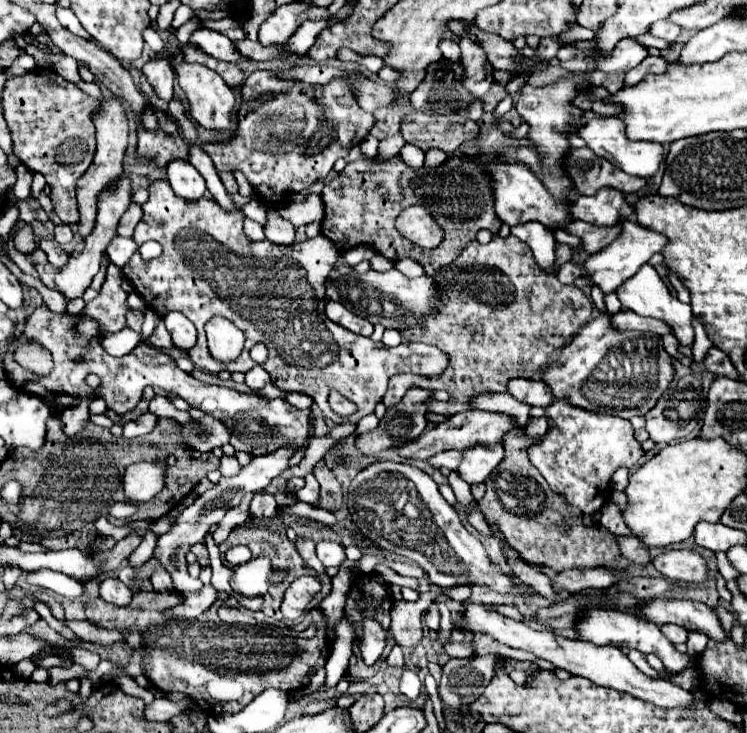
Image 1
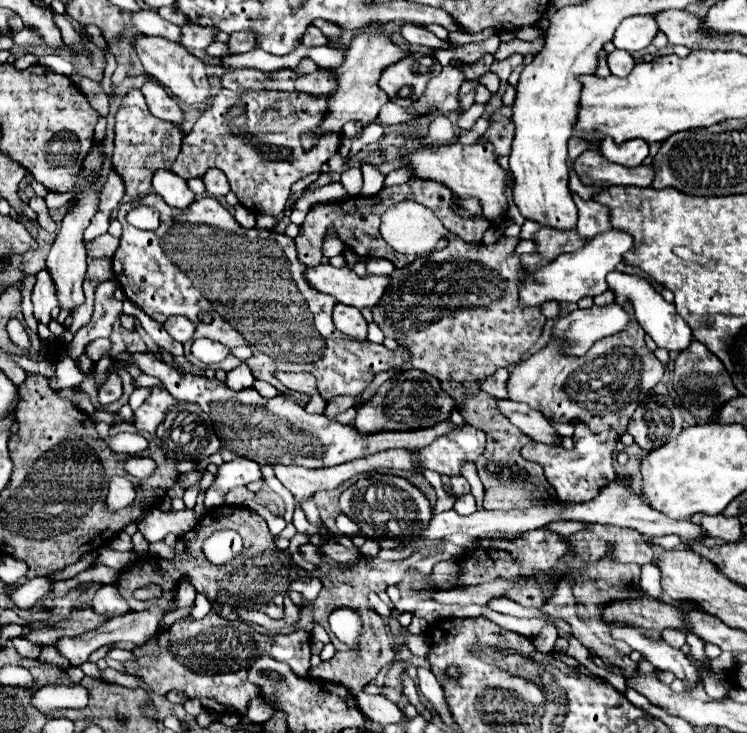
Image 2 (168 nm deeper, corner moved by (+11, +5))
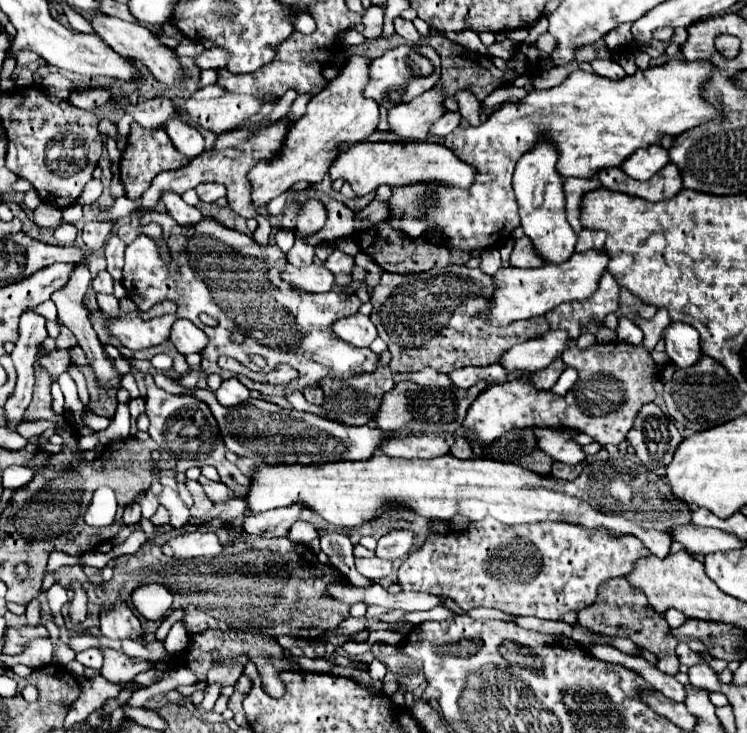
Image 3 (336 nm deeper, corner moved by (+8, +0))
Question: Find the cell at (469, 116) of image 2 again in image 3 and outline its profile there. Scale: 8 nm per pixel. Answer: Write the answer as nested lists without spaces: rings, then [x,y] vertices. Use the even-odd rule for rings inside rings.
[[[506,84],[488,95],[482,102],[482,105],[484,108],[489,107],[495,110],[505,101],[512,98],[521,100],[526,97],[527,94],[528,92],[525,90],[525,88],[517,88],[512,84]]]

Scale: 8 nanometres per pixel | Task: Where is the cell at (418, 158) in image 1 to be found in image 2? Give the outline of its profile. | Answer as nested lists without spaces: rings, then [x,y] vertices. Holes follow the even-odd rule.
[[[365,164],[361,167],[363,174],[363,187],[359,196],[371,197],[376,195],[383,187],[384,176],[377,166]]]

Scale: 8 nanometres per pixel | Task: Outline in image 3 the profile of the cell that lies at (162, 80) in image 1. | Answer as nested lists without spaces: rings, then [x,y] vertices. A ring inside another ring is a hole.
[[[179,113],[165,123],[165,131],[171,137],[173,145],[189,159],[197,157],[205,149],[205,141],[201,133],[191,123],[187,123]]]

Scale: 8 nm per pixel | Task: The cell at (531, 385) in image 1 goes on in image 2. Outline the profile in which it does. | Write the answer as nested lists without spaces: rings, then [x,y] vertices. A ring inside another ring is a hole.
[[[500,368],[492,376],[488,376],[488,380],[484,380],[482,392],[494,398],[506,398],[506,380],[508,380],[508,370]]]

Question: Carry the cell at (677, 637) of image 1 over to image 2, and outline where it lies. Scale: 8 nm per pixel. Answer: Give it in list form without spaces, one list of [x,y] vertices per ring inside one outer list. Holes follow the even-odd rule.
[[[664,630],[662,640],[672,648],[682,648],[686,644],[686,634],[682,630]]]

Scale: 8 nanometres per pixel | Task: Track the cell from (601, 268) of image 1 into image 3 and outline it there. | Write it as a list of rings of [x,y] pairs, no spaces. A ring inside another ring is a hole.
[[[585,251],[585,253],[573,253],[563,263],[545,263],[537,269],[517,269],[517,267],[505,267],[495,273],[495,301],[489,309],[489,321],[493,325],[507,325],[511,321],[519,319],[531,319],[535,315],[545,315],[549,309],[571,303],[571,301],[583,301],[591,297],[597,287],[599,279],[605,273],[609,263],[607,251]]]

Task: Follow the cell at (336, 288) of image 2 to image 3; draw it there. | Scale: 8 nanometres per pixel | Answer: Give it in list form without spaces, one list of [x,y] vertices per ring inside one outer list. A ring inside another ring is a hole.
[[[287,265],[287,269],[283,269],[281,275],[287,283],[291,283],[295,289],[303,289],[307,293],[325,293],[329,289],[333,289],[335,285],[335,275],[321,265],[309,265],[309,267],[293,267]]]

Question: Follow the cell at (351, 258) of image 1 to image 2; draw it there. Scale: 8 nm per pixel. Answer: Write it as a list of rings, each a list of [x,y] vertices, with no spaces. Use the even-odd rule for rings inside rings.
[[[328,232],[328,240],[324,242],[324,256],[338,256],[344,250],[344,244],[340,244],[340,238],[334,232]]]

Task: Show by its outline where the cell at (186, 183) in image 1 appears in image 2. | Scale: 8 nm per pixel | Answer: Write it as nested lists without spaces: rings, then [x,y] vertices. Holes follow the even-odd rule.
[[[170,170],[156,172],[152,178],[152,188],[172,208],[188,208],[194,202],[194,194],[186,186],[186,180],[172,174]]]

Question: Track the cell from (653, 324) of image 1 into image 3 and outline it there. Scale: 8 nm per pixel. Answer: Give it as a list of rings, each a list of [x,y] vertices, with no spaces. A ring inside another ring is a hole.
[[[549,329],[547,335],[537,337],[535,341],[527,341],[523,345],[515,345],[511,351],[503,355],[501,365],[507,371],[529,371],[535,373],[539,369],[547,369],[553,361],[561,359],[563,351],[569,347],[569,333],[567,331],[553,331]]]

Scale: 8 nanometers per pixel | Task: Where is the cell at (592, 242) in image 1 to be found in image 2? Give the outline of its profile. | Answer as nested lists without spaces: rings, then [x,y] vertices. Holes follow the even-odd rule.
[[[540,228],[532,240],[536,244],[538,254],[544,256],[546,260],[554,260],[564,252],[580,250],[586,244],[586,240],[582,240],[578,236],[578,232],[574,232],[574,230],[570,230],[570,232],[562,230],[560,232],[554,228]]]

